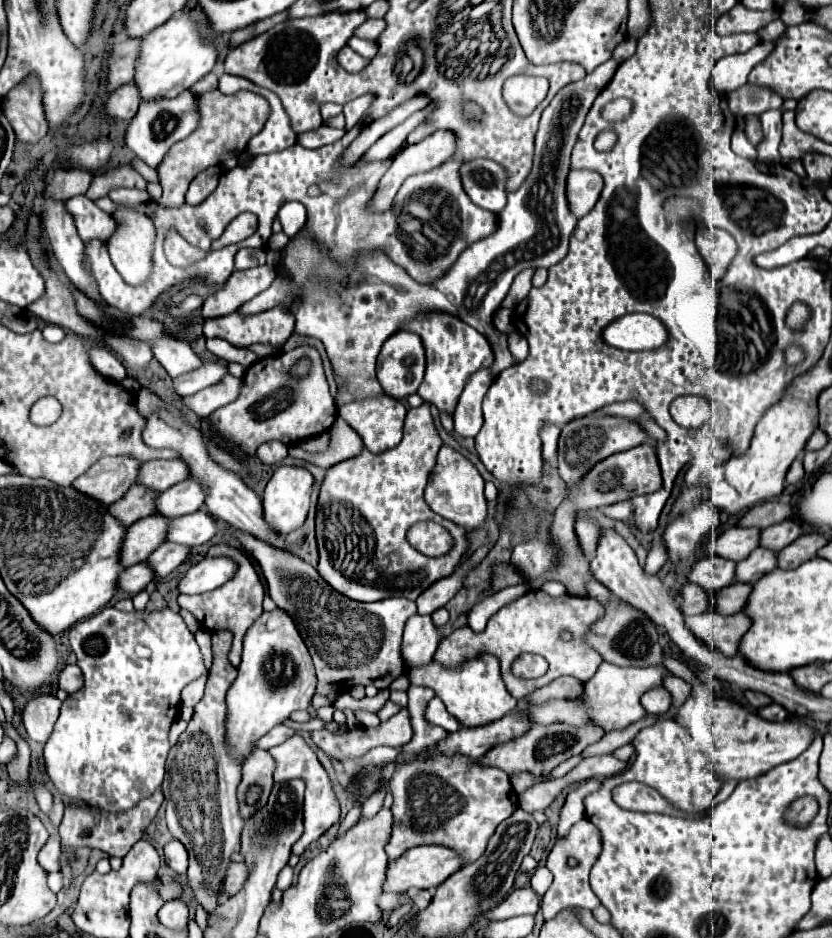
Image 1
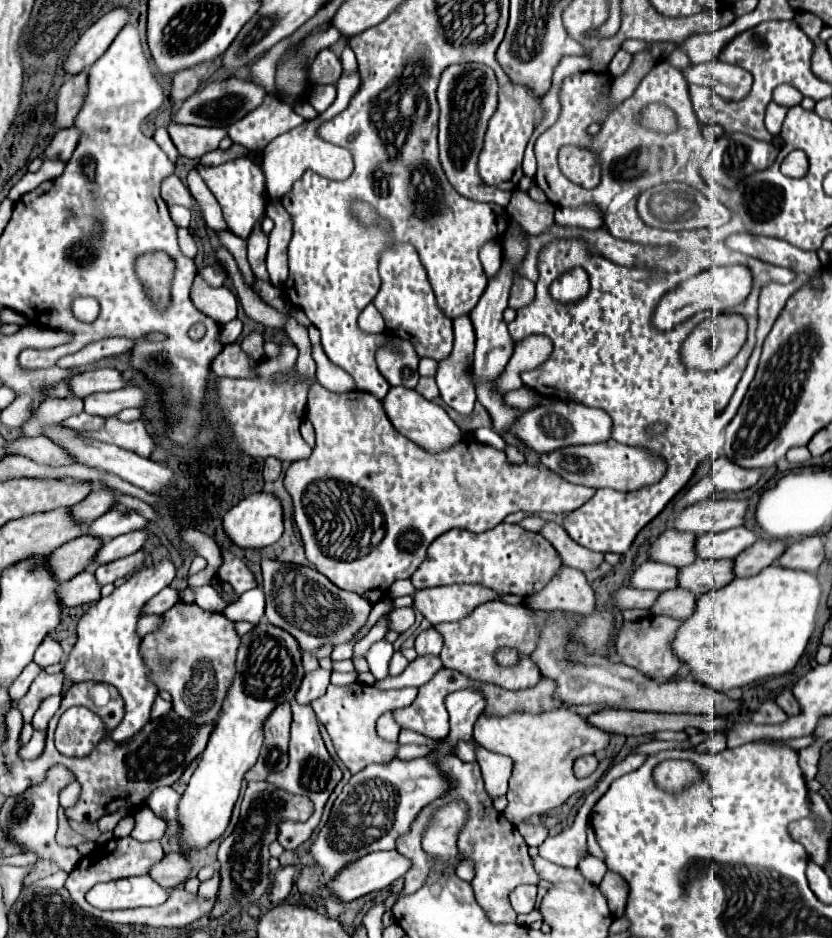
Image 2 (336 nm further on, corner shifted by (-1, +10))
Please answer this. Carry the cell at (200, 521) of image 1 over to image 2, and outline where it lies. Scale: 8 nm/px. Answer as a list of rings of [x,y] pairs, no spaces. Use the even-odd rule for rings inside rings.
[[[134,530],[134,532],[128,532],[128,534],[122,534],[122,536],[108,540],[100,546],[98,556],[94,556],[94,564],[100,566],[100,564],[114,562],[118,558],[124,558],[128,554],[134,554],[144,546],[146,538],[148,538],[146,530]]]

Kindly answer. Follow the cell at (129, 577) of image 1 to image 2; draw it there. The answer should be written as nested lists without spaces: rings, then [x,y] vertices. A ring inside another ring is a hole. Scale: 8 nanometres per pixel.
[[[80,572],[68,582],[62,582],[56,590],[56,596],[62,602],[62,608],[82,606],[82,604],[94,604],[100,600],[100,586],[90,572]]]

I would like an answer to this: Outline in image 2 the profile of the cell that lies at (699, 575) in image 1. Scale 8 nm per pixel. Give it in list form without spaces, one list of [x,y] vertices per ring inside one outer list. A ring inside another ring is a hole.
[[[648,560],[632,572],[630,586],[640,588],[640,590],[664,592],[664,590],[676,588],[676,584],[678,584],[676,576],[678,576],[676,568],[672,568],[668,564],[658,564],[658,562]]]

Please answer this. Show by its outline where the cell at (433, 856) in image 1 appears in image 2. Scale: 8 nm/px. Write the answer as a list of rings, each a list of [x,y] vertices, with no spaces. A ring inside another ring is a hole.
[[[396,850],[372,852],[360,860],[348,864],[340,876],[334,876],[326,888],[342,902],[352,902],[368,892],[388,888],[396,878],[404,876],[410,862]]]

